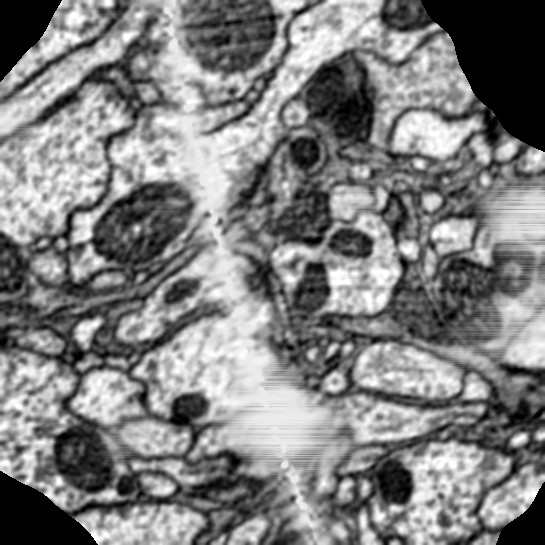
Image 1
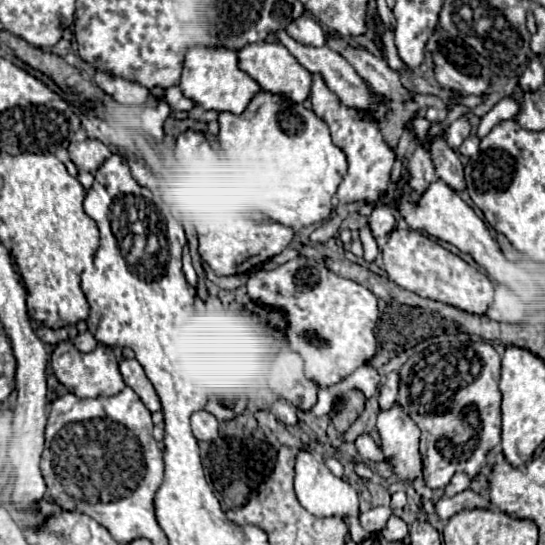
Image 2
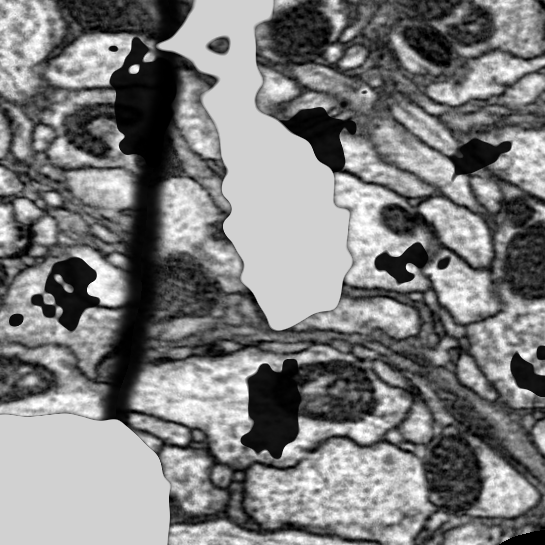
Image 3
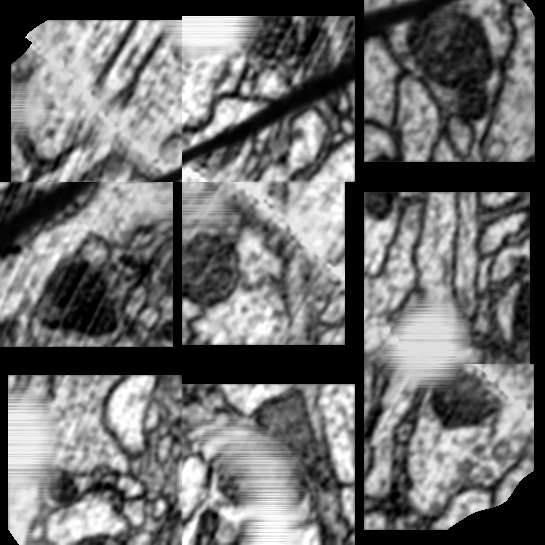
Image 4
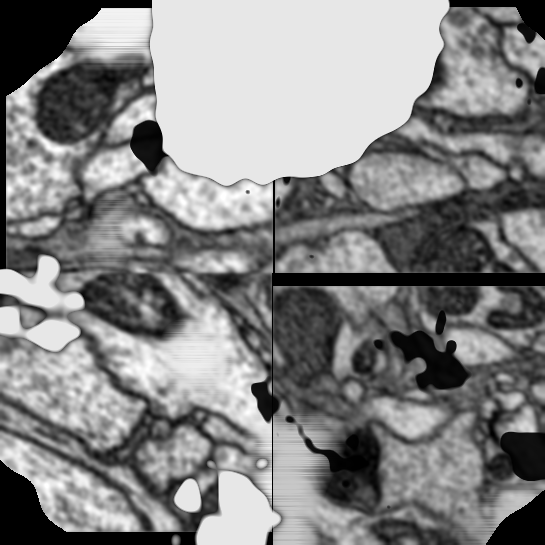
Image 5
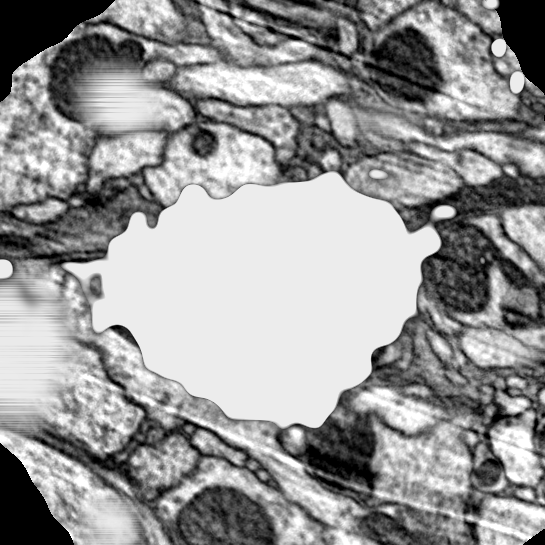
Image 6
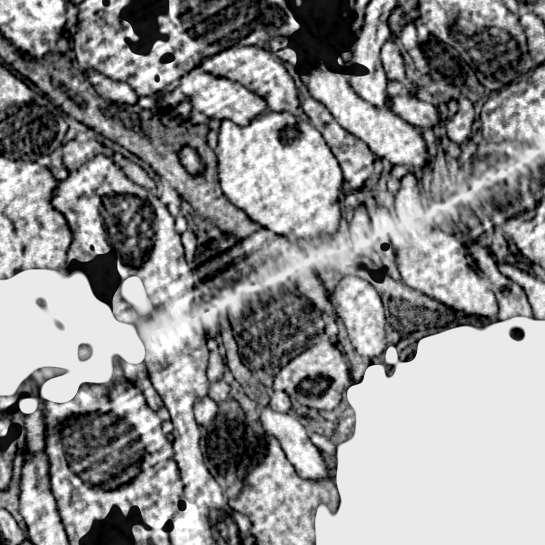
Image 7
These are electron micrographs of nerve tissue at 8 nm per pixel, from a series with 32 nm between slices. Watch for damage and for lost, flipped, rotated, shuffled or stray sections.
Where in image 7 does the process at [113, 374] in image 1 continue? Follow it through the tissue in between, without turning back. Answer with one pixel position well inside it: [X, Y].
[220, 98]

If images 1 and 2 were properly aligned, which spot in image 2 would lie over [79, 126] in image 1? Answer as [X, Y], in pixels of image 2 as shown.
[49, 275]

